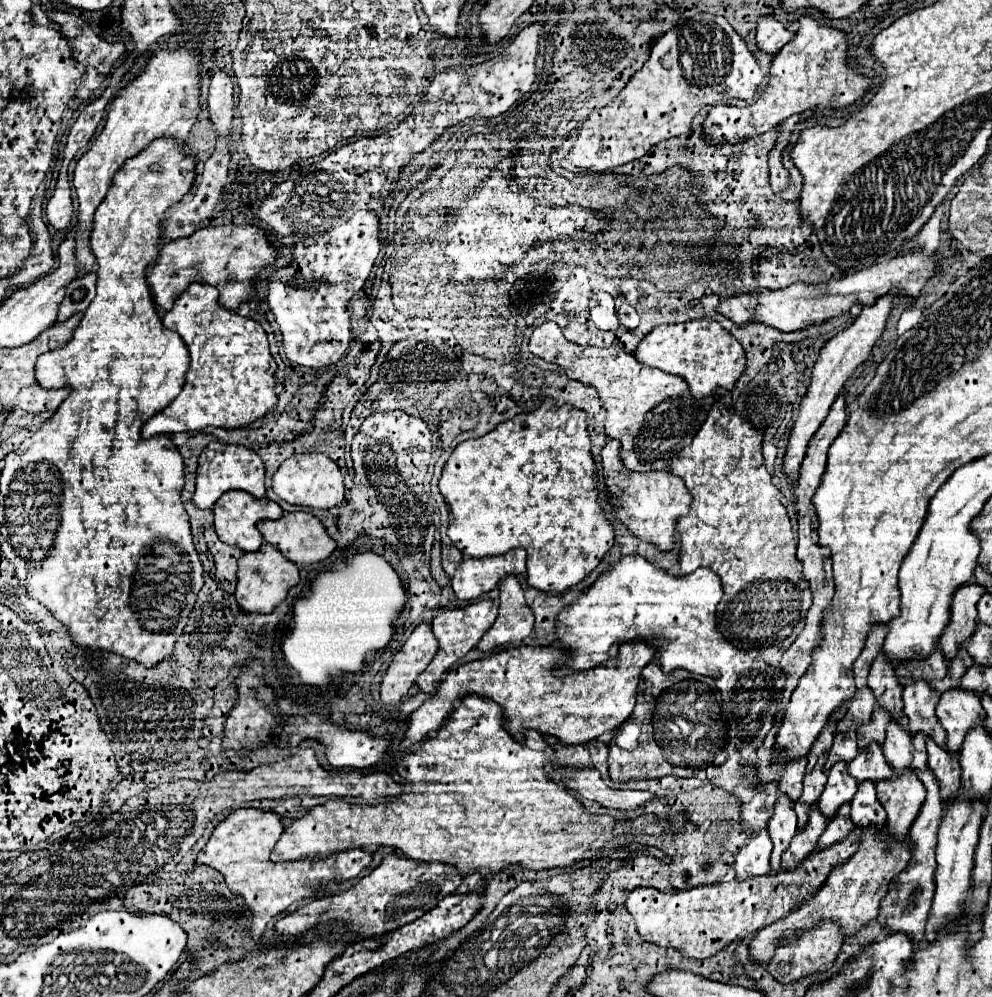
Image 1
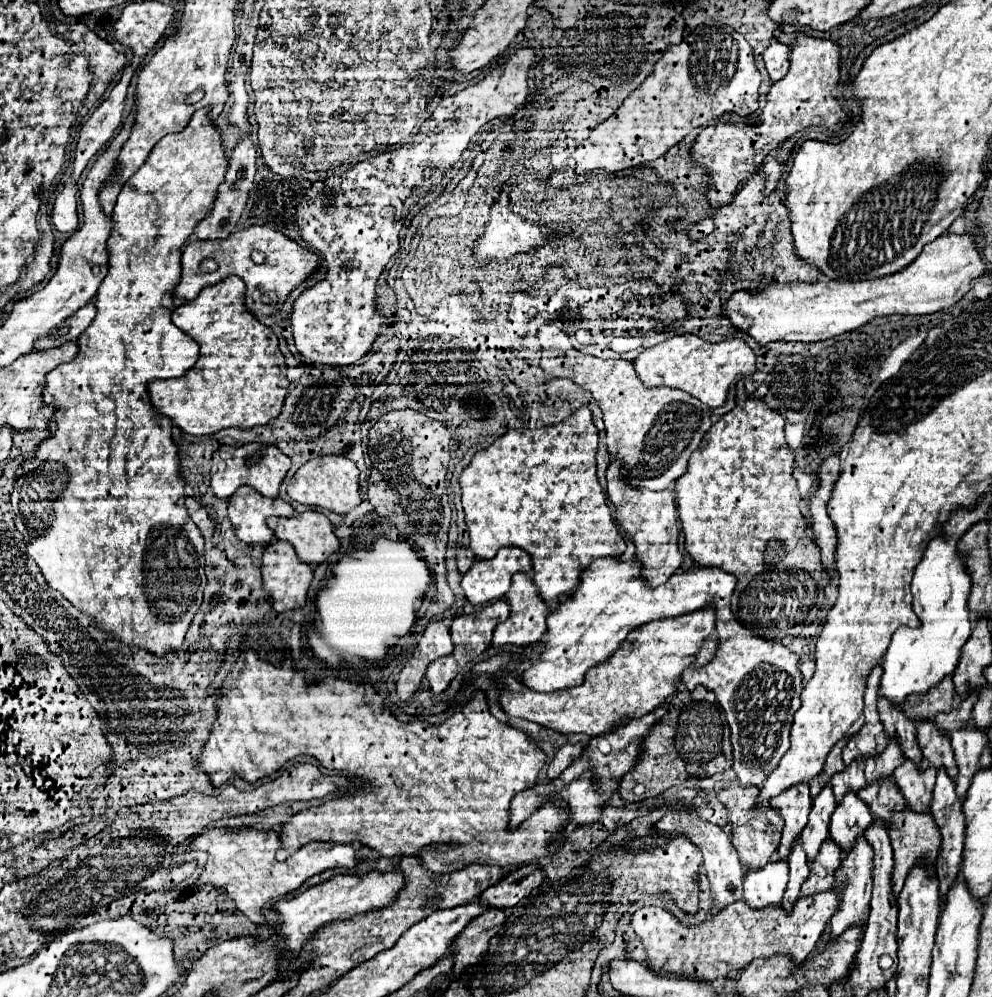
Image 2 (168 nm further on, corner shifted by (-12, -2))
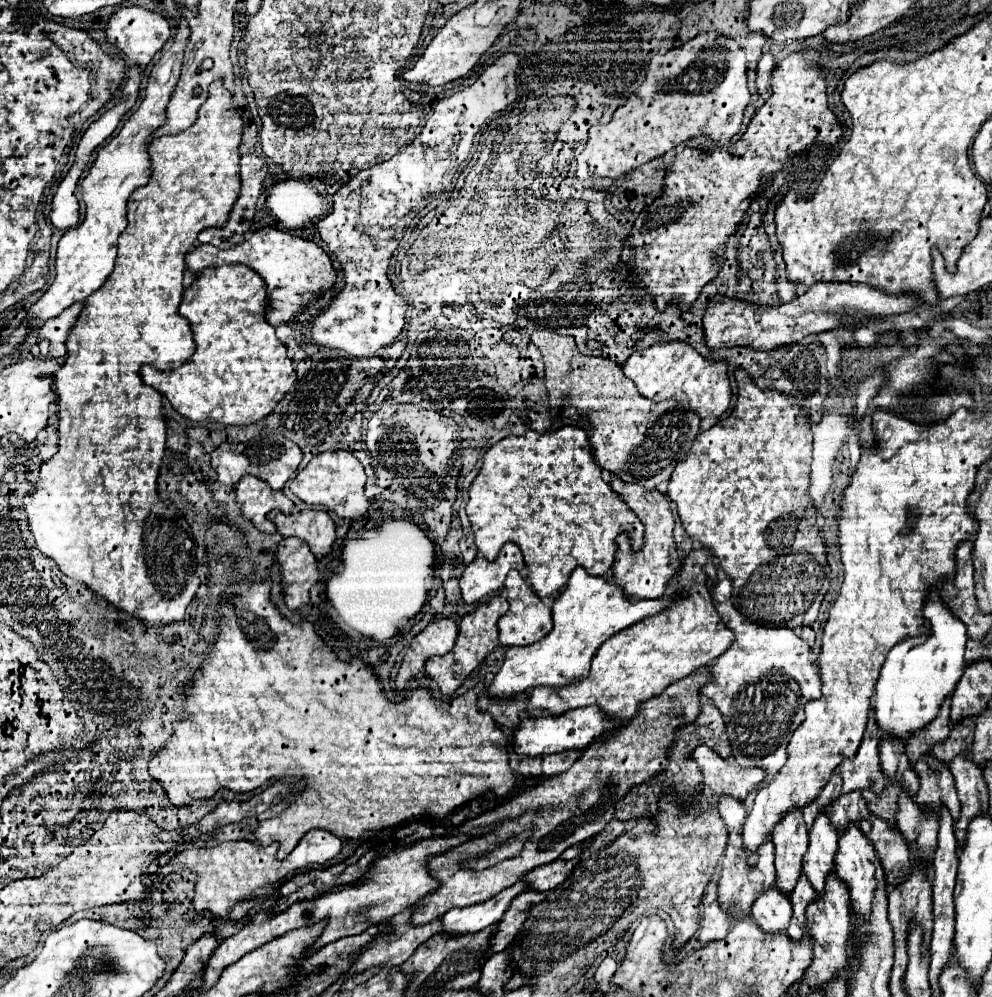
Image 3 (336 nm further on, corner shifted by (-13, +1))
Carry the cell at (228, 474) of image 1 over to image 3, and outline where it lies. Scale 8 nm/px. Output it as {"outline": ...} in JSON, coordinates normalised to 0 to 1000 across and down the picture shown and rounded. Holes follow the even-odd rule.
{"outline":[[[256,439],[252,443],[242,443],[242,445],[226,443],[214,453],[214,469],[220,475],[220,483],[226,487],[238,487],[244,477],[252,475],[266,481],[274,491],[284,491],[288,481],[298,473],[302,461],[304,461],[302,449],[288,439],[280,439],[280,441]]]}

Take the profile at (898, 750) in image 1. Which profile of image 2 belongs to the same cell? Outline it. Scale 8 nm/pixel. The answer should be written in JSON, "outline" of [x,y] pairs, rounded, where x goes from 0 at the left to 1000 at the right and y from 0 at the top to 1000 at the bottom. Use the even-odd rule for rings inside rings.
{"outline":[[[912,763],[908,769],[902,771],[900,783],[906,793],[910,793],[910,799],[914,801],[912,807],[918,809],[918,813],[936,813],[943,777],[945,773],[941,769],[926,773],[924,767],[918,763]]]}

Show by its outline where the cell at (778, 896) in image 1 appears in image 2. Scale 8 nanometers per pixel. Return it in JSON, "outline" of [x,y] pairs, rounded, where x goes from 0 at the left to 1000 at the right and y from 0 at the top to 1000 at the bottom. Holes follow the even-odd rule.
{"outline":[[[838,892],[826,898],[807,900],[795,918],[787,908],[761,914],[753,910],[751,904],[743,904],[717,918],[713,924],[701,930],[691,930],[684,928],[674,914],[656,908],[640,914],[636,928],[650,950],[650,968],[656,970],[656,974],[664,974],[664,978],[697,978],[697,982],[721,984],[749,974],[759,962],[767,960],[775,962],[779,958],[793,958],[799,968],[807,968],[822,954],[822,948],[844,910],[846,894]]]}

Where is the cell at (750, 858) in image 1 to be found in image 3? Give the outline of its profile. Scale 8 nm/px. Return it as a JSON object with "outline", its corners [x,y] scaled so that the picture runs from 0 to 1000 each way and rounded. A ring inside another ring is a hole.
{"outline":[[[780,889],[760,903],[756,917],[770,935],[792,935],[798,919],[798,907],[796,901]]]}

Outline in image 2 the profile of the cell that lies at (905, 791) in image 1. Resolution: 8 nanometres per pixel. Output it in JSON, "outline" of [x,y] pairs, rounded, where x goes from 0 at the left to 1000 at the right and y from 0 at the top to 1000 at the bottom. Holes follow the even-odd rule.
{"outline":[[[912,811],[912,813],[900,817],[900,825],[896,827],[896,840],[898,840],[898,848],[900,848],[900,862],[902,862],[898,886],[900,886],[902,900],[904,900],[922,866],[934,866],[936,870],[943,872],[943,862],[945,862],[947,848],[949,848],[949,836],[943,829],[943,821],[939,815],[922,815],[918,811]]]}

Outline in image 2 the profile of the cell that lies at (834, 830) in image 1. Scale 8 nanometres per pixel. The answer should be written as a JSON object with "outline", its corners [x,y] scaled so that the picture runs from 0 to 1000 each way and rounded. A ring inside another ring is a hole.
{"outline":[[[866,840],[864,846],[860,848],[860,852],[856,856],[850,858],[848,864],[848,872],[842,876],[842,890],[846,890],[846,894],[850,894],[850,898],[846,900],[846,912],[844,916],[838,920],[838,942],[842,944],[850,934],[854,934],[854,930],[866,928],[872,930],[874,918],[876,918],[876,904],[878,904],[878,888],[880,888],[880,852],[874,846],[872,840]]]}

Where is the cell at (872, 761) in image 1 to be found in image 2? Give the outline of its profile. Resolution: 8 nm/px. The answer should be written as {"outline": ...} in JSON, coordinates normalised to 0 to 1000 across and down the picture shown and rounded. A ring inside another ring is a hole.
{"outline":[[[888,781],[888,783],[868,791],[864,797],[866,797],[866,801],[870,801],[874,805],[874,809],[878,809],[880,821],[890,821],[892,827],[898,825],[898,815],[910,813],[910,809],[912,809],[910,797],[896,781]]]}

